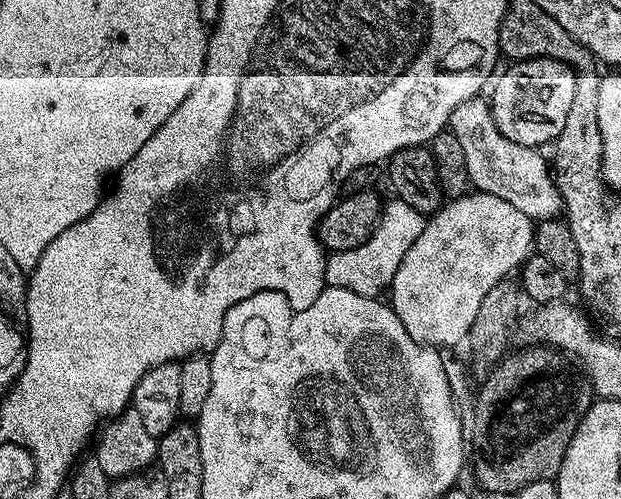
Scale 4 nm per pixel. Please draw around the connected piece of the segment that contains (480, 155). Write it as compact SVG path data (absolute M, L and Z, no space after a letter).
M482 96L461 103L461 107L453 111L449 132L465 151L465 167L469 167L469 179L478 192L497 195L505 199L505 203L513 203L517 211L535 223L560 216L563 200L555 186L548 158L546 161L538 148L505 139L493 119L490 104Z

